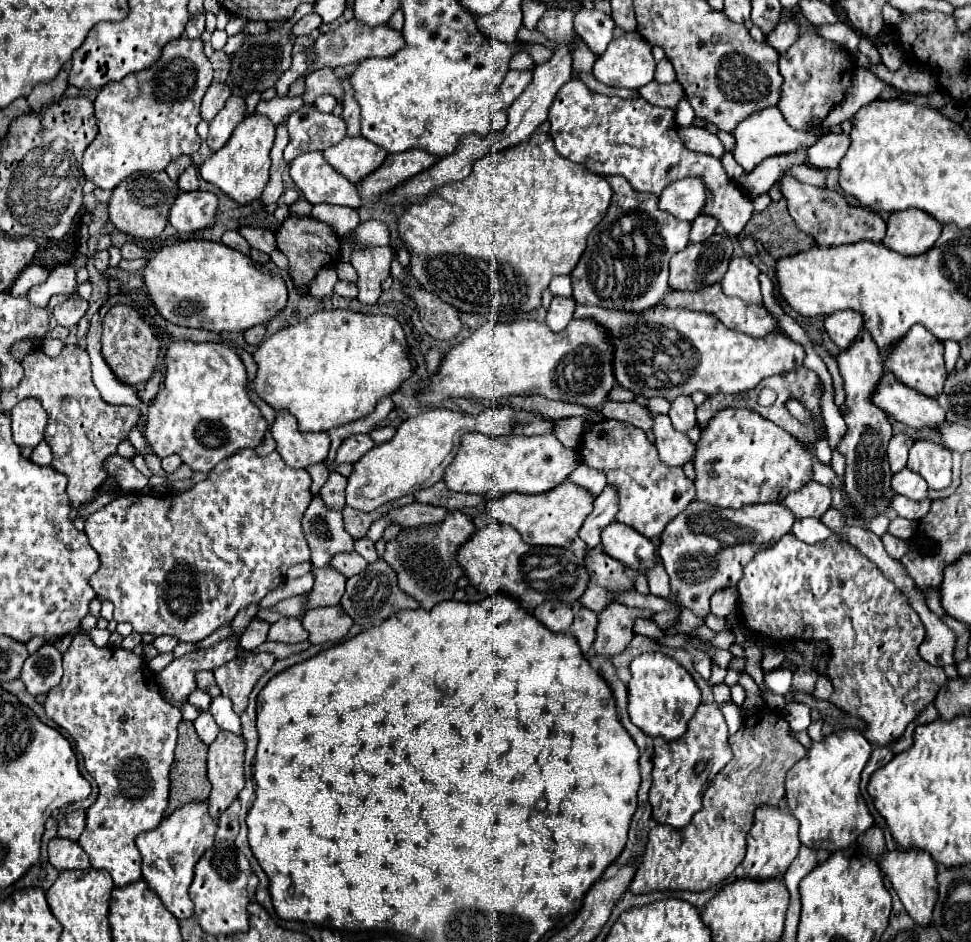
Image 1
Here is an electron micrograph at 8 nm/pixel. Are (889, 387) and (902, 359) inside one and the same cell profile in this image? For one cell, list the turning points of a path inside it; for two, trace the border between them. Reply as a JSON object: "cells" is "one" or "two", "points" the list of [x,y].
{"cells":"two","points":[[885,374],[891,373],[902,385],[906,385],[906,387],[918,393],[923,393],[926,397],[937,399]]}

